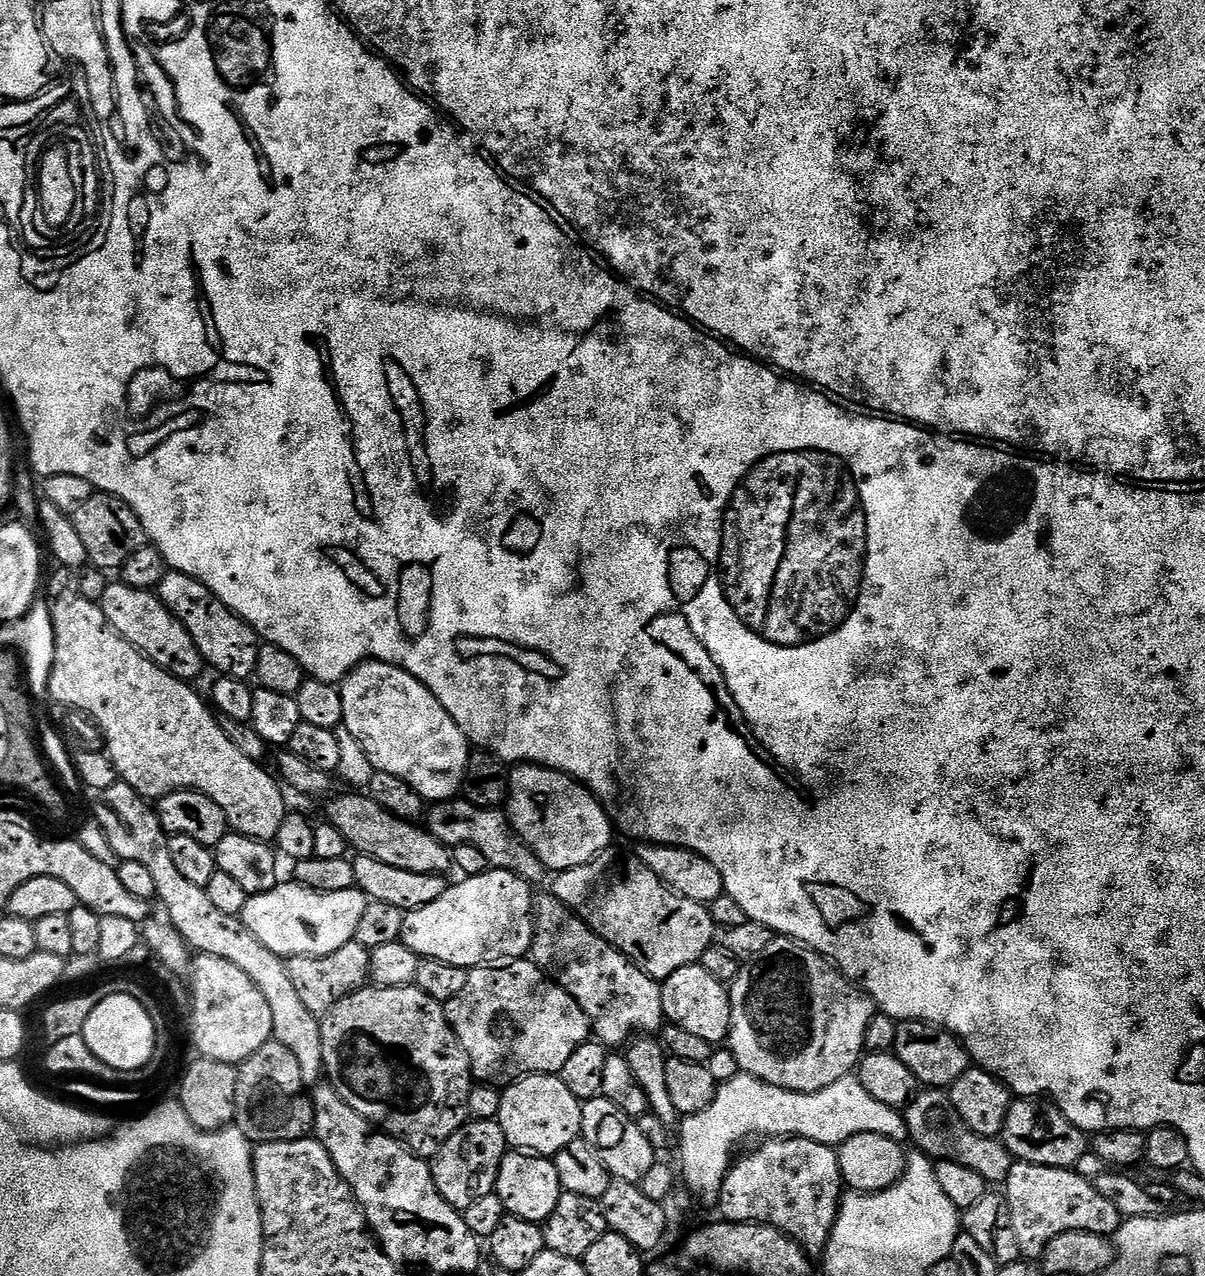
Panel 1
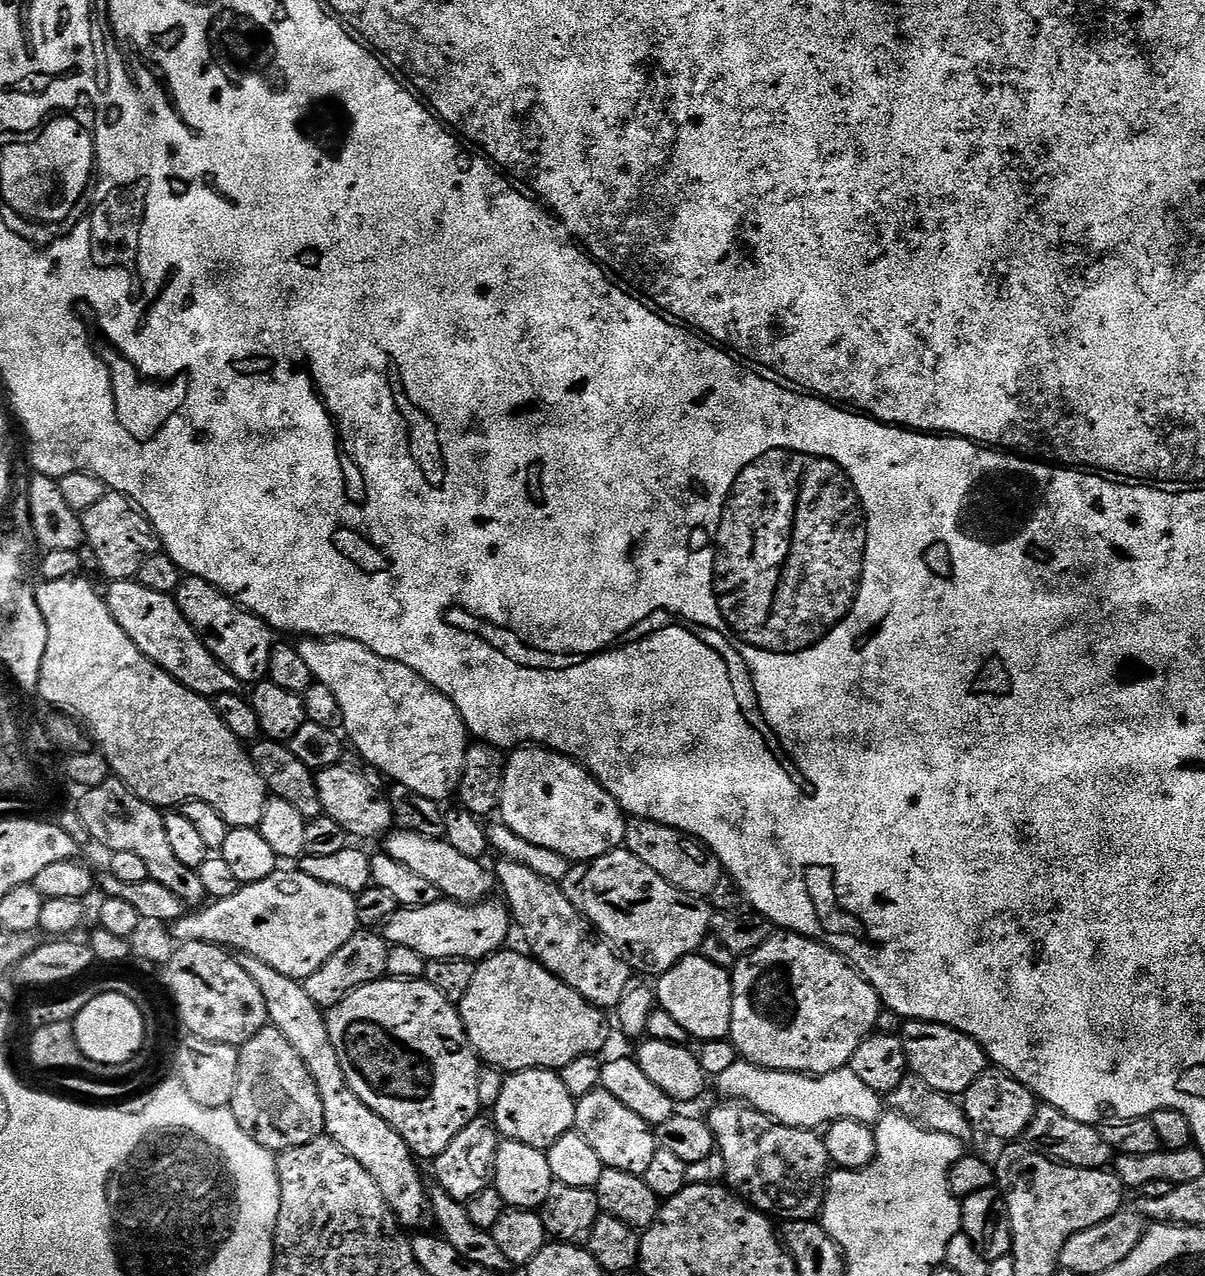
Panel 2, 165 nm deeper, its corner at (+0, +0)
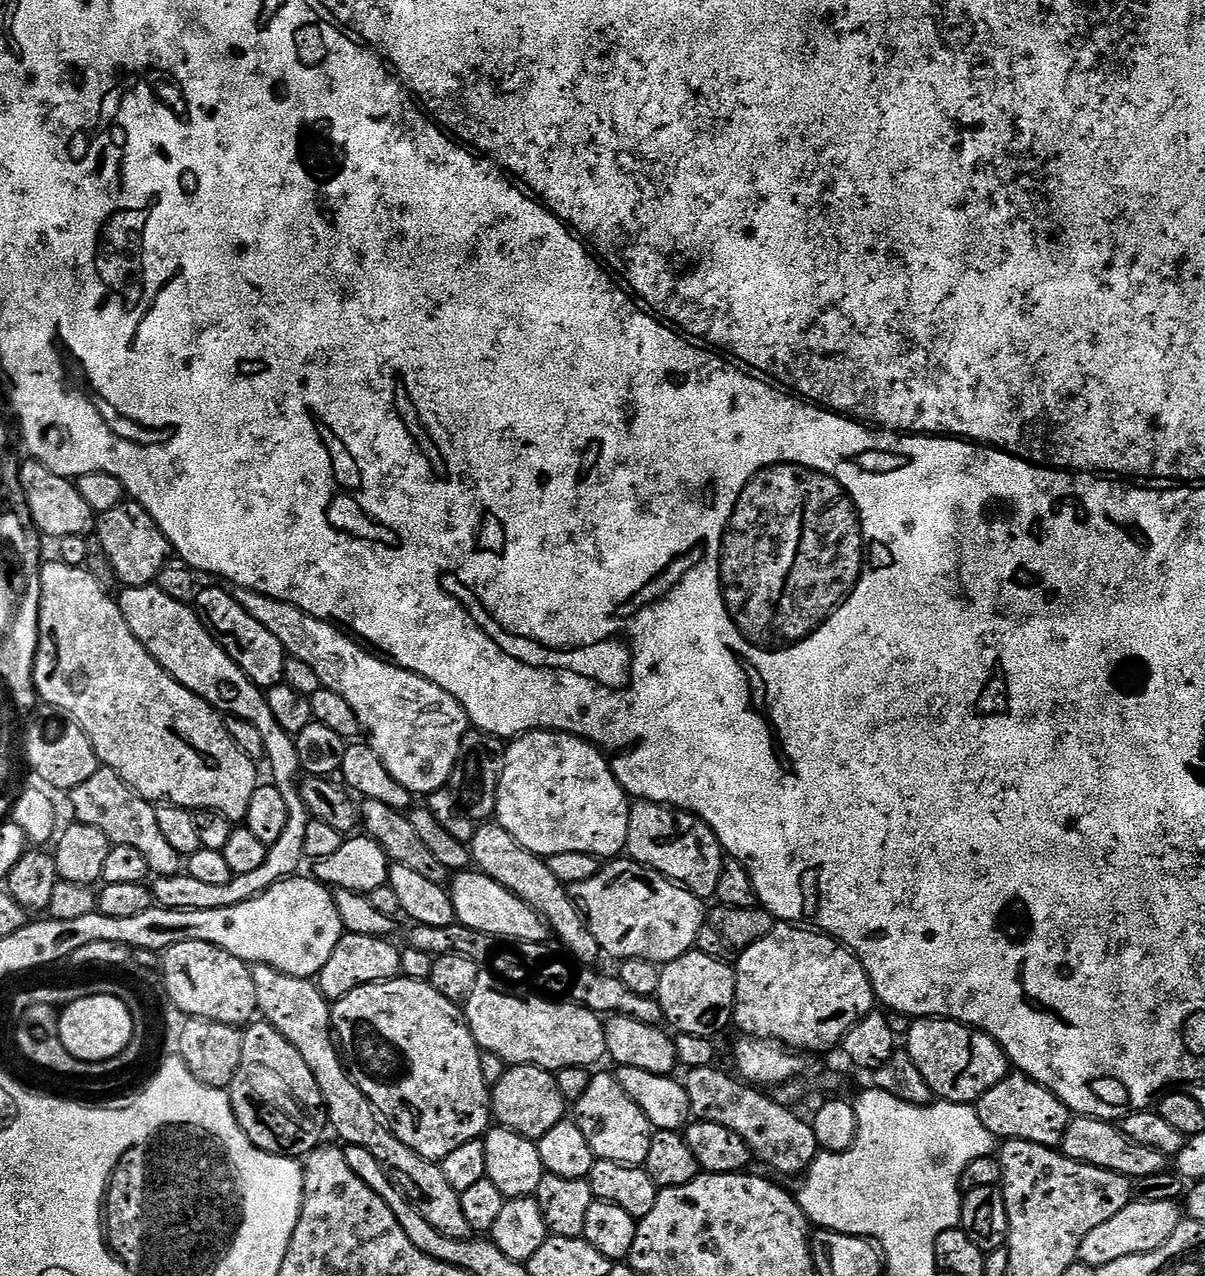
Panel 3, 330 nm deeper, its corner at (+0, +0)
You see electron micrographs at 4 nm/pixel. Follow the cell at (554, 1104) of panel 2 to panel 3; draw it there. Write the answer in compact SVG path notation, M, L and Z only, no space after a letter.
M533 1064L509 1067L502 1074L502 1082L491 1085L490 1095L495 1123L522 1134L528 1140L539 1142L546 1130L558 1126L558 1122L566 1116L566 1102L562 1098L562 1090L558 1090L555 1075L545 1068L535 1068Z

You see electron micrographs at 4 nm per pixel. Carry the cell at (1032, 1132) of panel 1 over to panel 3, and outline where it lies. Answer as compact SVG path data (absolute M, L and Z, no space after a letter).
M1073 1115L1069 1119L1059 1151L1074 1162L1122 1174L1133 1182L1144 1180L1147 1176L1156 1176L1170 1164L1169 1157L1158 1154L1158 1150L1150 1150L1150 1146L1138 1146L1138 1142L1130 1142L1130 1138L1126 1138L1126 1134L1122 1134L1122 1130L1113 1121L1099 1120L1093 1116Z

